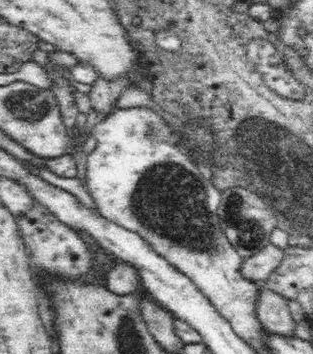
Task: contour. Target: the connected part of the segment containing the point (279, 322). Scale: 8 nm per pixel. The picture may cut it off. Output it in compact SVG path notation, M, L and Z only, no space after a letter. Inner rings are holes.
M261 287L256 301L256 315L267 333L294 336L296 322L288 310L288 300L274 291Z

